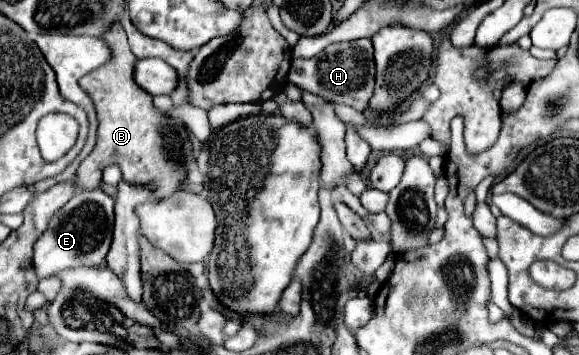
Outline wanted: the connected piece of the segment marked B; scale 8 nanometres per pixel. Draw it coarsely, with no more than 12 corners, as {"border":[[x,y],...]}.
{"border":[[121,24],[109,64],[79,80],[99,120],[75,176],[99,188],[117,164],[129,184],[167,198],[185,180],[185,128],[133,82]]}

